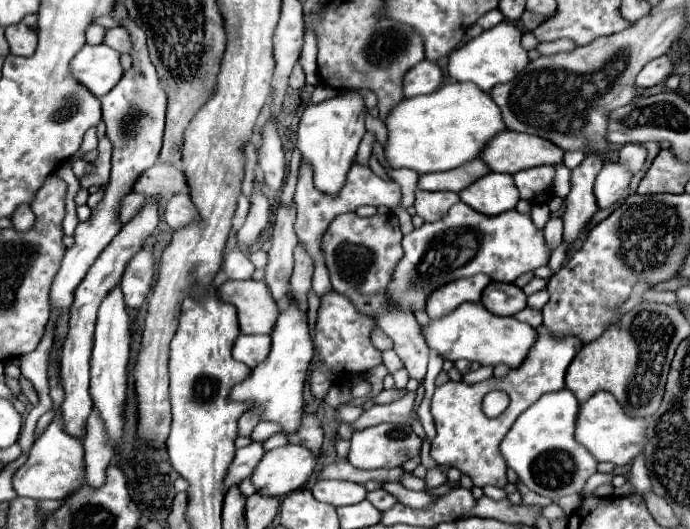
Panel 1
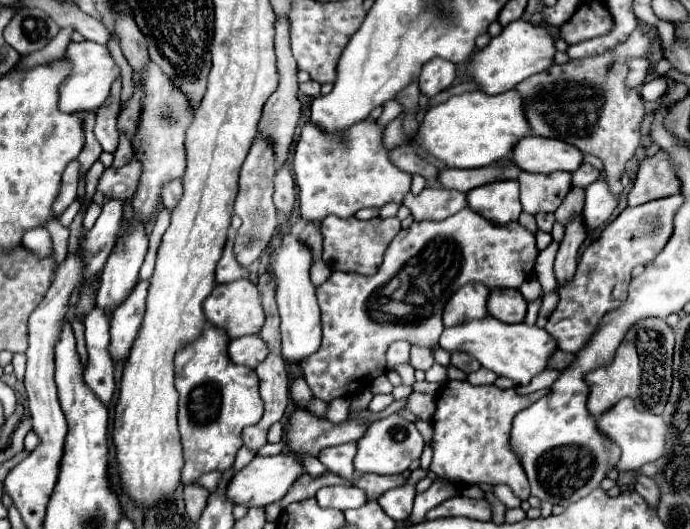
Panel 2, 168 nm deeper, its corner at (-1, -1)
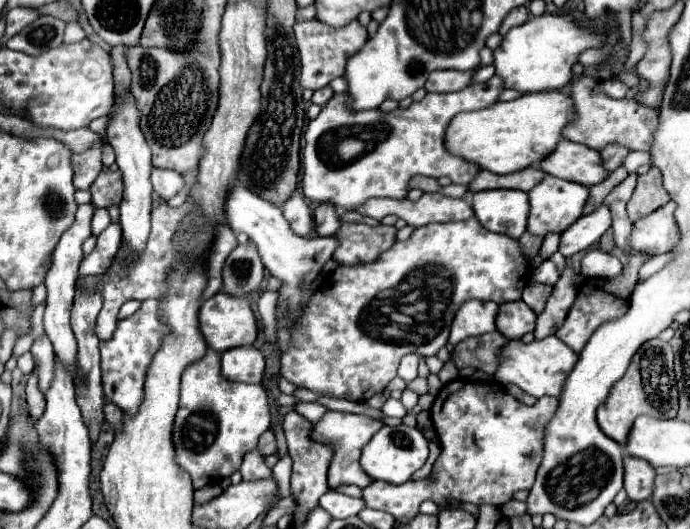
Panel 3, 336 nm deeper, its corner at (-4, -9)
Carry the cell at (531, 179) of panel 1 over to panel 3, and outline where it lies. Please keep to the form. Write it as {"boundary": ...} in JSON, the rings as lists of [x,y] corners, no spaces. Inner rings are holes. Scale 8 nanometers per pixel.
{"boundary":[[[546,176],[542,182],[538,182],[530,192],[530,214],[528,214],[528,230],[536,236],[546,236],[548,232],[564,232],[574,220],[580,218],[584,202],[588,198],[588,188],[576,182],[560,180],[554,176]]]}

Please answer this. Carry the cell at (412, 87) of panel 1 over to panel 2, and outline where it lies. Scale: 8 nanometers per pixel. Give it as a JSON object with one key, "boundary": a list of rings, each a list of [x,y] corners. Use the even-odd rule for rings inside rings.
{"boundary":[[[431,60],[423,66],[421,78],[419,78],[419,90],[431,98],[439,94],[441,90],[449,88],[455,80],[455,64],[449,60]]]}

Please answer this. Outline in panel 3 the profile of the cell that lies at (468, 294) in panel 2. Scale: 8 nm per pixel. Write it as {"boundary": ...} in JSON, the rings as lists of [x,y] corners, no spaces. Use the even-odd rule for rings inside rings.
{"boundary":[[[466,300],[454,316],[454,322],[450,328],[450,344],[458,344],[464,338],[480,336],[484,332],[494,332],[496,312],[498,312],[498,304],[494,302]]]}

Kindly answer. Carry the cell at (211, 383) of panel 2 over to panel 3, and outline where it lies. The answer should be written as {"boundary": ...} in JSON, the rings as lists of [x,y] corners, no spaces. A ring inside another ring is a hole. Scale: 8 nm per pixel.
{"boundary":[[[208,350],[204,358],[184,370],[180,408],[174,424],[174,446],[178,452],[176,462],[190,472],[196,490],[236,472],[244,454],[258,444],[258,438],[270,430],[270,424],[272,416],[264,386],[222,378],[220,354],[216,350]]]}

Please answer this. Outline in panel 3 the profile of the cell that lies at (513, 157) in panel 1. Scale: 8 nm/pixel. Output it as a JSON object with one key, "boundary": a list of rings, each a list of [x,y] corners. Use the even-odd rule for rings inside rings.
{"boundary":[[[562,140],[554,152],[550,152],[544,160],[538,162],[538,168],[550,176],[578,182],[584,186],[598,184],[606,178],[606,170],[602,170],[600,154],[582,144]]]}

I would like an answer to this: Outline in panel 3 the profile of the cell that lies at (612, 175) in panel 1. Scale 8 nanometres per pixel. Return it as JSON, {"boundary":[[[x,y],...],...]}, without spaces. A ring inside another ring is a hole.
{"boundary":[[[606,204],[598,206],[592,214],[580,216],[566,232],[562,232],[560,240],[560,252],[564,256],[572,256],[576,252],[582,252],[590,248],[594,242],[602,238],[602,234],[610,228],[610,210]]]}

